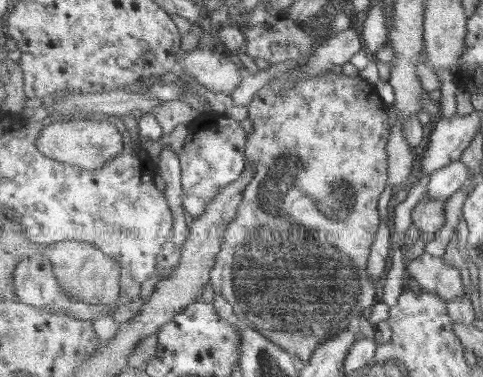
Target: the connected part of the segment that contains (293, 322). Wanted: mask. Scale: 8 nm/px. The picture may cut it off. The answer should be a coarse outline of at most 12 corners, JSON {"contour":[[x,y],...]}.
{"contour":[[326,72],[248,104],[211,273],[310,360],[376,303],[388,105]]}

